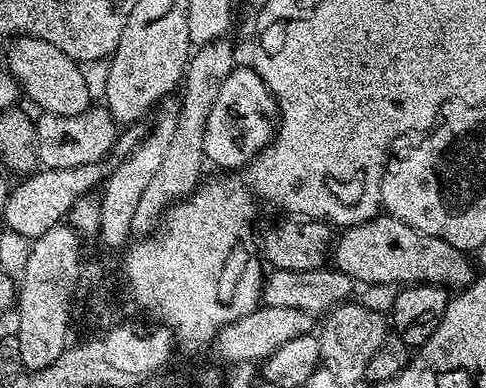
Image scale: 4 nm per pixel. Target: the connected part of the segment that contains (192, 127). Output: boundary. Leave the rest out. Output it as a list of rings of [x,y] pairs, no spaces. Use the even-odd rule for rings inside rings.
[[[229,40],[206,42],[199,45],[190,55],[186,72],[180,83],[180,101],[176,116],[176,129],[168,147],[168,153],[160,163],[160,169],[152,175],[152,180],[144,187],[144,196],[136,203],[136,213],[132,216],[131,235],[149,236],[158,229],[162,215],[176,202],[181,202],[203,181],[202,166],[207,165],[204,152],[204,128],[208,128],[208,115],[212,104],[216,104],[216,95],[224,85],[224,80],[236,68],[234,46]]]

